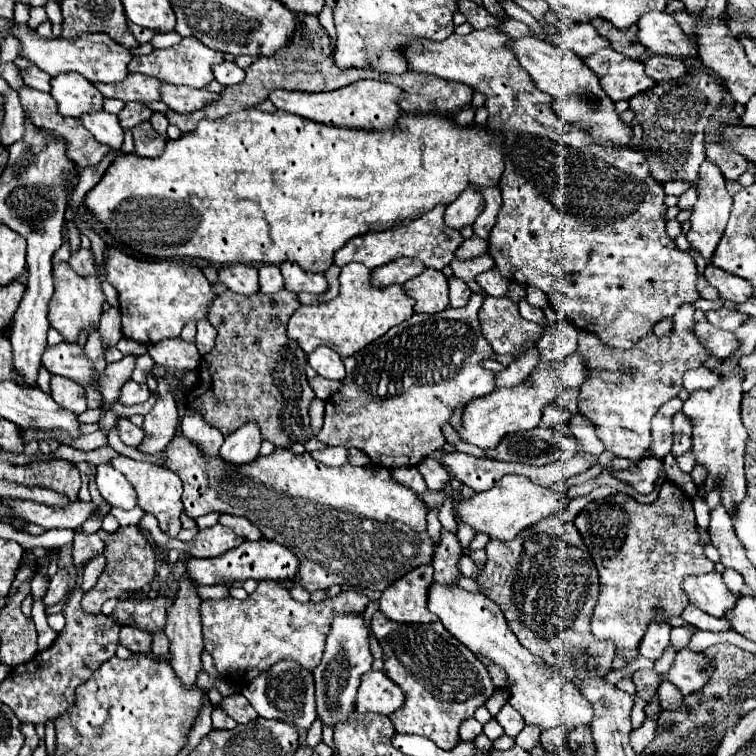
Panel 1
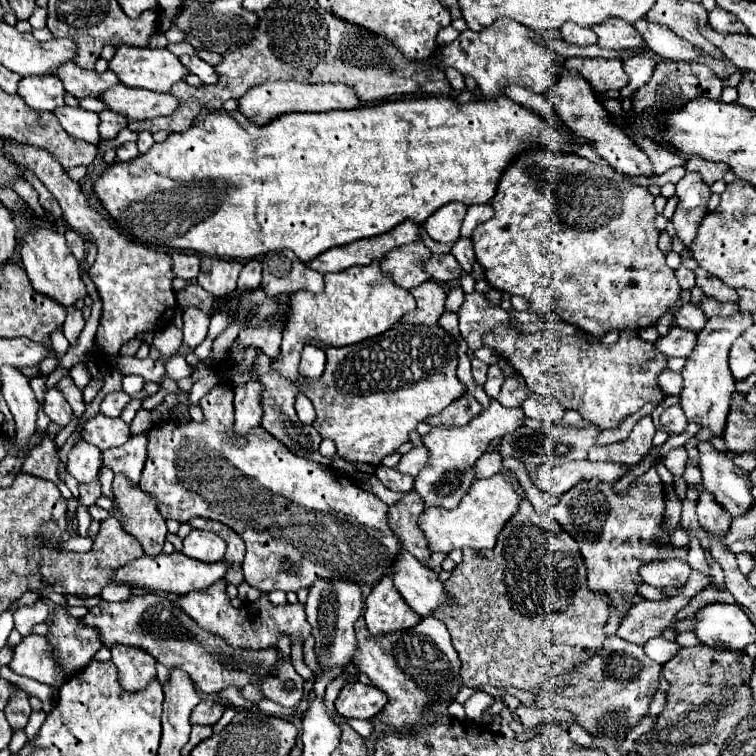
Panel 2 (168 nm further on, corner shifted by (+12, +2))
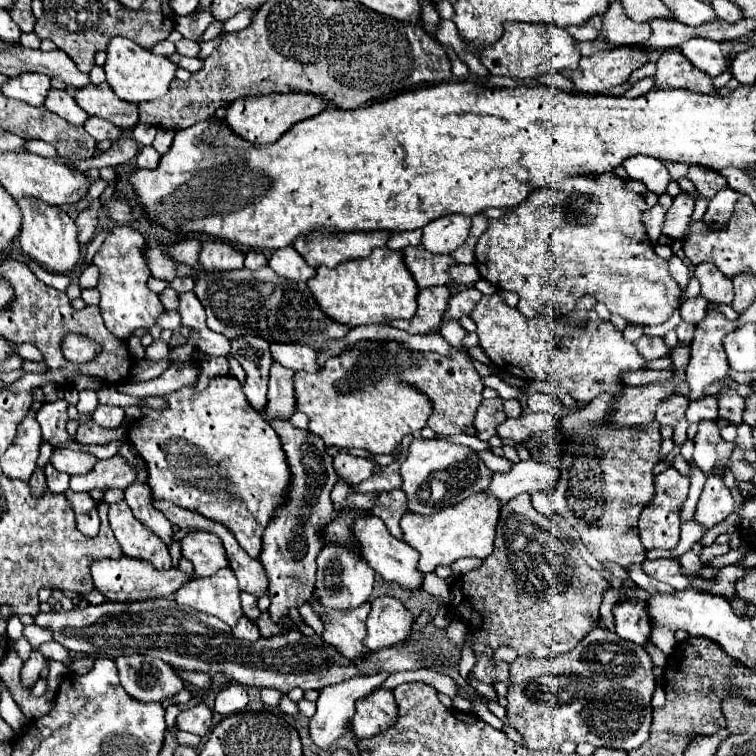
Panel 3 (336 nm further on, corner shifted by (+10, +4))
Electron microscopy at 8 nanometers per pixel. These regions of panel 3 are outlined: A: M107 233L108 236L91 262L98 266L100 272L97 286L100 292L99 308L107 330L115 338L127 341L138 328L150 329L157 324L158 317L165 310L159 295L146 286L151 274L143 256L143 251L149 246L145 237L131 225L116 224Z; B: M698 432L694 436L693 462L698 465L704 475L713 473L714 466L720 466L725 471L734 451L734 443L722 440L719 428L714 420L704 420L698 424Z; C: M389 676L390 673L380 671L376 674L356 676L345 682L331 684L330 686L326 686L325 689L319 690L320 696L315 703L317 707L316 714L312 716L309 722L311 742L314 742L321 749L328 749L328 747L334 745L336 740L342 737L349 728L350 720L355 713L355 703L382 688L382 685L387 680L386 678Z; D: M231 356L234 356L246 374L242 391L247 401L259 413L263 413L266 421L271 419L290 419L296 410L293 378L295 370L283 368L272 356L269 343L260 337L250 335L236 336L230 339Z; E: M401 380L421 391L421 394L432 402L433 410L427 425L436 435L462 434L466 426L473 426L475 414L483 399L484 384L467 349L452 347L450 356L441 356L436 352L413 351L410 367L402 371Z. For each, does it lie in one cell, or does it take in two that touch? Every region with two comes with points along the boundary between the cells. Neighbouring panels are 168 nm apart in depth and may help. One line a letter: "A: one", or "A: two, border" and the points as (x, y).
A: one
B: one
C: one
D: two, border (275, 361), (269, 369), (266, 402), (263, 412)
E: one

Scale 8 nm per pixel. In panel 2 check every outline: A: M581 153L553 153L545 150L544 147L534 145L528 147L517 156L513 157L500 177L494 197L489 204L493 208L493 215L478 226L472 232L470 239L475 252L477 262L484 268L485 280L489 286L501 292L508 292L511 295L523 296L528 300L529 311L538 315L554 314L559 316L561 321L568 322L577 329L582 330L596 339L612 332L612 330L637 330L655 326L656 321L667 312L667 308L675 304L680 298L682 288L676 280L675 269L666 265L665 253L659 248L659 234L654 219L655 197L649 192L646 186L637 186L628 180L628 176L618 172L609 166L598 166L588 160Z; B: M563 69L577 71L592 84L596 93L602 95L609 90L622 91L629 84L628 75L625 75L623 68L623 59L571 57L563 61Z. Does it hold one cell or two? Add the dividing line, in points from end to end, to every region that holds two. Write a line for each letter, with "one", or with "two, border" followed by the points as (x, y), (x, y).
A: one
B: one

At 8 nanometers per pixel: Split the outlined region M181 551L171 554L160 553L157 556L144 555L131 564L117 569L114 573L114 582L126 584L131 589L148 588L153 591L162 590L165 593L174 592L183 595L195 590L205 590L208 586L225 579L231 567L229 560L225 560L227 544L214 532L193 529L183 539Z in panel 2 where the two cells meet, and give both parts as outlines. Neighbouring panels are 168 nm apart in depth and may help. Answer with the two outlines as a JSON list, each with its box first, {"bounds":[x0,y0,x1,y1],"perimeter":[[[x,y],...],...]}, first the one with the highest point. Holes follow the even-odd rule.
[{"bounds":[181,529,227,563],"perimeter":[[[193,529],[183,539],[181,551],[185,556],[201,563],[219,563],[220,560],[225,559],[227,544],[214,532]]]},{"bounds":[114,552,230,595],"perimeter":[[[183,552],[160,553],[157,556],[144,555],[131,564],[117,569],[114,573],[114,582],[126,584],[131,589],[148,588],[153,591],[162,590],[165,593],[174,592],[177,595],[183,595],[195,590],[205,590],[208,586],[225,579],[230,567],[229,560],[222,559],[219,563],[201,563],[201,561],[185,556]]]}]

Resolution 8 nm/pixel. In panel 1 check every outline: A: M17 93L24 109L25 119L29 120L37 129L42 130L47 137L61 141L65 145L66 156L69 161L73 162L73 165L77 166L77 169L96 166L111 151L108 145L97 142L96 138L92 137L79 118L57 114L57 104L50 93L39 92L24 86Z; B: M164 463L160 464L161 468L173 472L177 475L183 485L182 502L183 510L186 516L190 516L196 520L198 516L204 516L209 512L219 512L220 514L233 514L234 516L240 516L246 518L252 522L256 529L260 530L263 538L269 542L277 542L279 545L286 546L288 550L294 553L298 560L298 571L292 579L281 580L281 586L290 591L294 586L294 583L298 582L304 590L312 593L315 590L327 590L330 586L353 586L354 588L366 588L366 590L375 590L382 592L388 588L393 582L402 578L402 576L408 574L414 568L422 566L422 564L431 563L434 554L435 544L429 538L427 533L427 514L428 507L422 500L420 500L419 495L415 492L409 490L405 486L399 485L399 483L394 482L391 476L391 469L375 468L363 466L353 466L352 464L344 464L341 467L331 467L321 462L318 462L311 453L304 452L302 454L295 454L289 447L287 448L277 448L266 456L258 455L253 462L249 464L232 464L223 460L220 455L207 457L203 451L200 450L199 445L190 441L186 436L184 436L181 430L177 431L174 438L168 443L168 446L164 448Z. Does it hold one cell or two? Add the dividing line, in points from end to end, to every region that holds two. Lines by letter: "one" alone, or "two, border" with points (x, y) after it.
A: one
B: one

